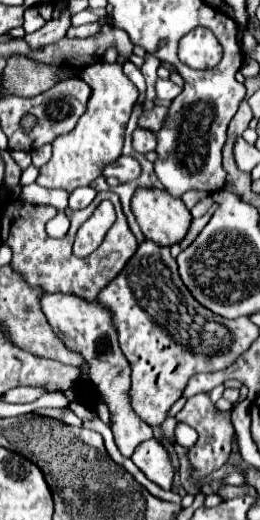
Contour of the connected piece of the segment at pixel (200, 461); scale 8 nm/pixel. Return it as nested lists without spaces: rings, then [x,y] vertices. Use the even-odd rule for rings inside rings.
[[[200,394],[200,396],[194,396],[194,398],[187,400],[184,408],[176,414],[176,418],[180,422],[192,426],[198,432],[198,442],[188,452],[190,464],[194,466],[194,480],[200,480],[200,478],[212,474],[214,470],[222,468],[230,456],[230,446],[234,440],[234,428],[230,422],[230,412],[218,412],[214,408],[214,404],[210,402],[210,398],[206,394]]]

